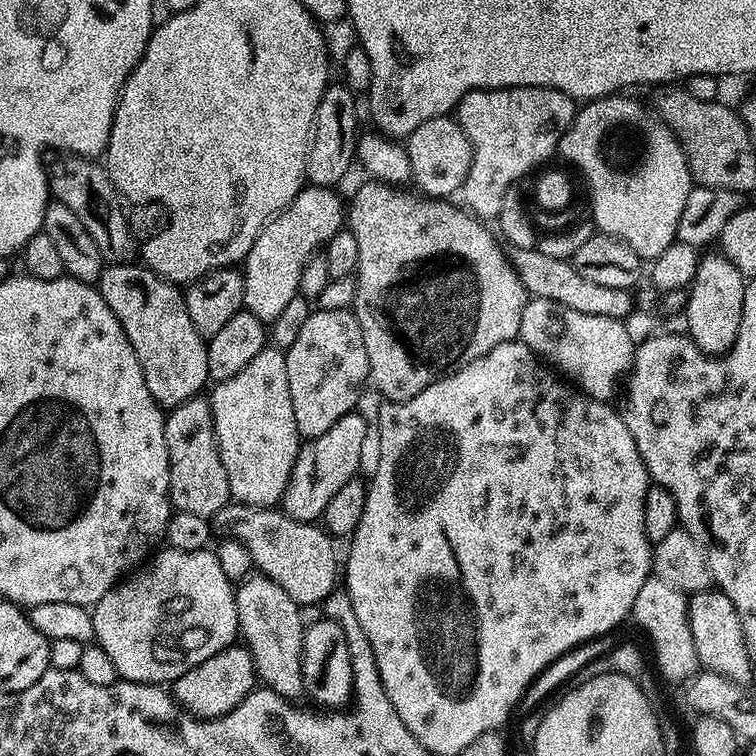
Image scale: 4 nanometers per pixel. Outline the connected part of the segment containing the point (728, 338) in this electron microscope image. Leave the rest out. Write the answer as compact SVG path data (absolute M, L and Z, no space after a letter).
M722 254L705 255L701 259L696 277L687 289L688 305L682 315L688 319L687 335L692 337L696 348L705 356L727 354L738 338L742 326L742 306L746 278Z

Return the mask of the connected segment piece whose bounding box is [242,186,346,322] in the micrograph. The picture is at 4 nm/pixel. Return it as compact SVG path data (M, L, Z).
M305 186L295 196L284 211L279 212L268 225L258 234L254 246L250 246L250 254L242 262L244 273L244 308L254 318L271 322L282 314L289 301L297 296L300 290L302 270L310 257L330 238L342 231L346 224L346 204L340 201L340 196L332 188L317 188Z

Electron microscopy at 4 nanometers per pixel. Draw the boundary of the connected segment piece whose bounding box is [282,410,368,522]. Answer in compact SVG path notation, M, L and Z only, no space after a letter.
M356 410L348 412L342 418L338 418L338 422L334 422L334 426L326 430L326 434L318 434L301 443L300 453L294 462L294 470L290 474L290 482L286 486L282 501L282 510L287 516L295 520L319 521L330 503L330 498L338 494L339 488L346 486L346 482L357 479L359 472L356 471L360 468L360 459L364 456L364 443L368 440L368 424L358 413Z

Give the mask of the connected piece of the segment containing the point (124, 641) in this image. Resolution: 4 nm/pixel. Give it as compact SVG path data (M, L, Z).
M169 547L163 551L157 551L135 574L121 579L90 608L95 643L110 654L110 662L114 662L120 679L133 680L136 684L164 686L176 681L186 670L194 670L198 662L206 662L206 658L214 658L222 649L233 647L232 639L237 639L240 630L234 584L226 578L222 566L218 566L215 551L187 552Z

